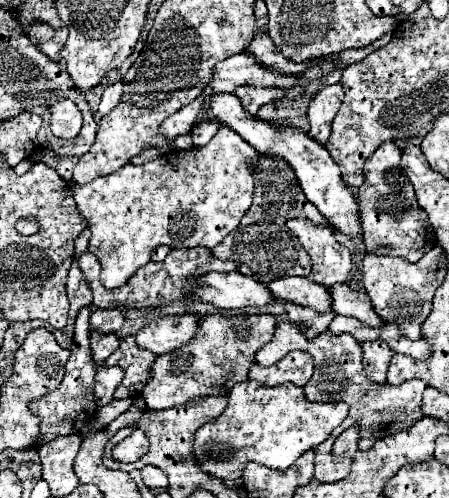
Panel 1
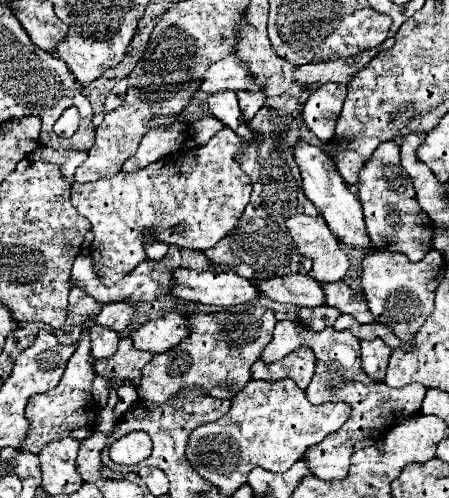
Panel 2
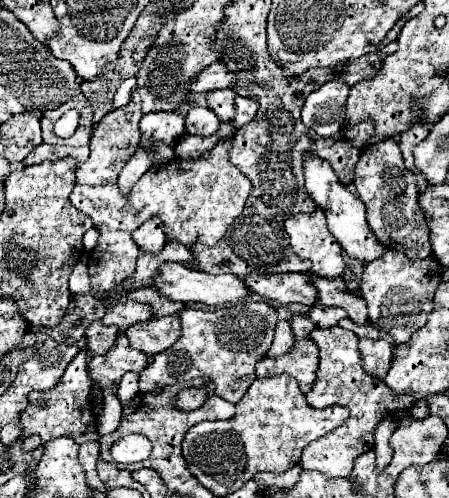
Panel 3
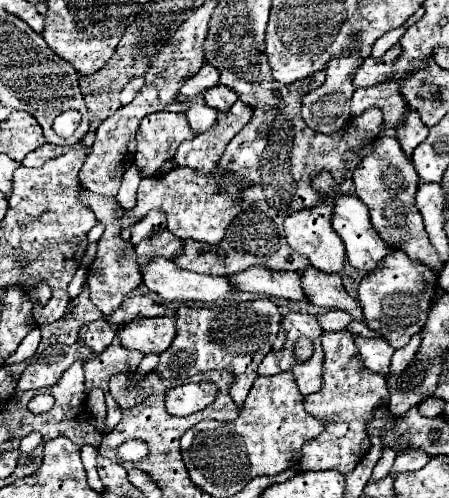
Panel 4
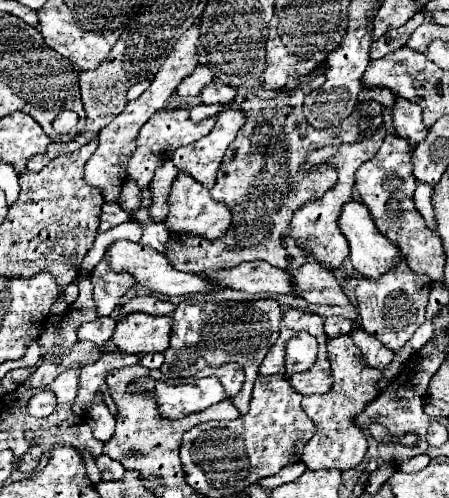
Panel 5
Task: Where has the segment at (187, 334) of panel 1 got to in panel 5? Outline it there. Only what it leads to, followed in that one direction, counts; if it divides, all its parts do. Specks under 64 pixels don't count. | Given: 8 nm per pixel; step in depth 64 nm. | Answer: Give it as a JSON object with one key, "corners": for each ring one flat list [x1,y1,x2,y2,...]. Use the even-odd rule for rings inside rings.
{"corners":[[136,312,134,316,126,316,116,324,112,342,122,352,130,354,164,352,170,344,170,334,172,334,170,316,150,316]]}

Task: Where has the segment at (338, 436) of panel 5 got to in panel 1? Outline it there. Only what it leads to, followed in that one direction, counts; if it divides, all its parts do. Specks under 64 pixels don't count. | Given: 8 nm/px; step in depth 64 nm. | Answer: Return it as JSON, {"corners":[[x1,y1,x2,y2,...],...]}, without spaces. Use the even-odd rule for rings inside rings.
{"corners":[[278,322,276,326,276,334,274,338,262,346,256,352,256,364,260,366,270,366,276,360,282,360,288,352,292,350,304,350,314,358,314,374,308,380,308,384,302,388,304,396,310,402,346,402,350,406,348,416,344,418,342,426,336,428,322,444,318,444,314,448,316,452,316,472,314,478,318,482,338,482,342,478,346,478,346,474,350,472,350,464,352,460,346,458,332,458,330,456,330,448,332,442,336,440,336,436,340,432,344,432,344,428,350,428,352,424,360,424,360,442,358,442,358,450,368,450,372,448,372,444,380,438,384,438,388,432,400,432,410,428,416,420,420,420,424,414,420,410,420,402,422,402,422,392,426,388,424,380,408,380,400,386,390,386,390,384,376,384,372,380,368,380,364,366,362,366,362,344,356,342,350,334,340,334,340,336,332,336,332,332,322,332,320,336,316,336,314,340,306,340,300,330,296,326,292,326,290,322]]}

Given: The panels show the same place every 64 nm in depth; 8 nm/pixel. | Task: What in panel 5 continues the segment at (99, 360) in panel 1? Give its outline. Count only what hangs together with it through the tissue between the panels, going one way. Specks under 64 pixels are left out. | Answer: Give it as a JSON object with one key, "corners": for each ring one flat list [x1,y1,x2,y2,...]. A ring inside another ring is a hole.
{"corners":[[98,318,98,320,82,324,78,328,78,340,90,340,98,348,102,348,110,342,110,338,114,334,114,328,116,328,114,318]]}

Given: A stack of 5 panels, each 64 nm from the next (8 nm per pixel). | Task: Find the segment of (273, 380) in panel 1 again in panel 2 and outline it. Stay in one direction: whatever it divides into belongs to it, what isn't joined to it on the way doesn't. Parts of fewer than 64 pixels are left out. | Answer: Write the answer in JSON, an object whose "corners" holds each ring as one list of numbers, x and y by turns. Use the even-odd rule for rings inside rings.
{"corners":[[298,348,274,364,266,364,258,360,252,366,252,378,266,380,266,382,278,382,278,380,290,378,302,390,306,390,306,386,314,376,314,362,316,358,310,352,310,348]]}

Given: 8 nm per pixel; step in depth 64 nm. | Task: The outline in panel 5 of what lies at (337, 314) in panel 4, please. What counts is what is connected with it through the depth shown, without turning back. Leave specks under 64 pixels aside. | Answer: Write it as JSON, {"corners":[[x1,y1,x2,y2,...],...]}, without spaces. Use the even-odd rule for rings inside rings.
{"corners":[[328,316,324,320,324,330,328,336,340,336,340,334,348,334,352,330,352,320,344,318,344,316]]}

